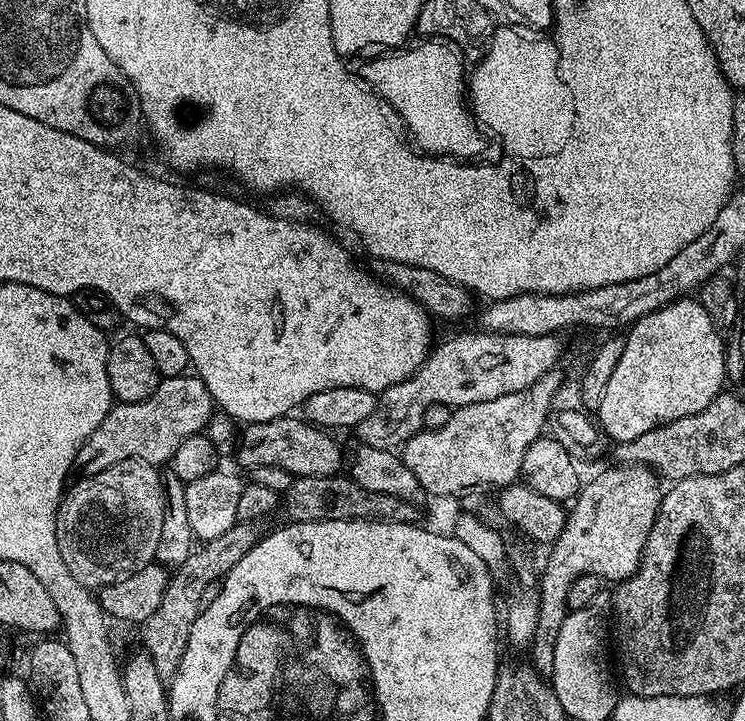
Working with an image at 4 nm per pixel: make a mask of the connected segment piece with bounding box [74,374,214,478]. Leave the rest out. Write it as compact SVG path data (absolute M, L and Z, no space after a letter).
M195 374L165 376L158 390L142 402L113 403L112 409L98 422L98 430L86 438L82 450L78 450L74 472L83 478L102 474L110 466L123 460L141 460L157 466L167 465L174 450L194 434L204 432L214 415L210 390Z

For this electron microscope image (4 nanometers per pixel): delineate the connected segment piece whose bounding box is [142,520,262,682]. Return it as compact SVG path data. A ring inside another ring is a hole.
M241 520L226 534L218 534L218 538L205 540L182 562L179 568L171 573L166 594L162 594L162 606L150 614L148 621L142 626L144 632L143 651L154 662L154 668L166 682L171 681L172 675L182 662L182 654L186 654L186 642L190 642L190 629L199 618L204 607L202 594L205 587L228 575L230 569L242 562L245 554L260 541L261 525L254 520Z

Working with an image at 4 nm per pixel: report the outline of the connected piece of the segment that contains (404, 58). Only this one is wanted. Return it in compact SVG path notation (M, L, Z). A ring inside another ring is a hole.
M415 45L405 50L389 54L386 62L368 66L366 76L400 109L425 148L463 155L480 152L480 137L460 100L460 62L456 52L451 48L417 48Z

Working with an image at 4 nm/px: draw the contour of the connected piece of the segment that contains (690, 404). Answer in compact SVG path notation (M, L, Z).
M696 298L675 300L627 329L622 358L618 358L618 366L614 366L614 375L606 385L598 413L598 423L609 441L633 440L658 426L698 414L698 410L706 410L726 384L726 340L720 337L720 332L721 329Z

